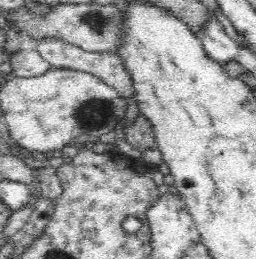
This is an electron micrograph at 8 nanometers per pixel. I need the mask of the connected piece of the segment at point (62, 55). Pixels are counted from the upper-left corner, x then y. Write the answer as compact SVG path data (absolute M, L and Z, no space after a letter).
M55 38L36 41L36 50L51 67L92 73L116 89L120 97L128 99L135 93L133 80L116 53L88 52Z

